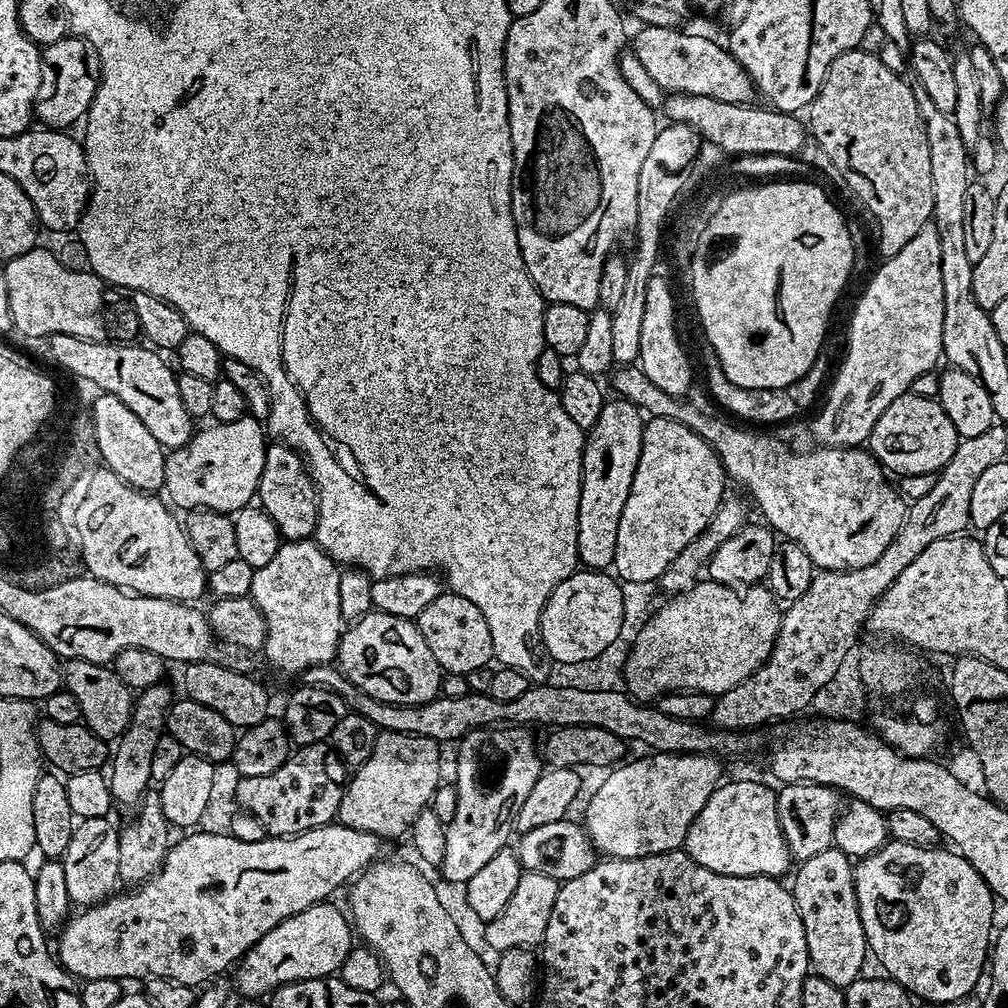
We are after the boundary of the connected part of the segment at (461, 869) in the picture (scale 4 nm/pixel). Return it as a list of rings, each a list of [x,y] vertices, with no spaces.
[[[512,726],[507,730],[493,730],[491,727],[475,728],[467,732],[458,742],[460,748],[456,752],[456,779],[454,785],[457,794],[457,805],[454,816],[446,825],[446,854],[438,865],[441,877],[450,882],[468,883],[494,854],[505,851],[508,839],[514,836],[514,825],[518,810],[522,810],[522,802],[538,782],[542,771],[542,756],[538,751],[538,740],[531,736],[524,726]]]

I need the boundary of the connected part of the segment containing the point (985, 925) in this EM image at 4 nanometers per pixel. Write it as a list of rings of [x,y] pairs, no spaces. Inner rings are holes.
[[[889,839],[874,854],[863,857],[855,865],[856,873],[854,874],[854,886],[858,894],[858,910],[862,918],[862,930],[868,939],[868,951],[881,964],[883,971],[887,973],[893,980],[897,980],[900,985],[906,989],[913,997],[921,996],[924,1000],[929,1000],[932,1006],[939,1006],[942,1002],[954,1002],[955,1000],[963,1000],[971,997],[972,992],[976,988],[976,983],[980,980],[980,975],[985,975],[986,965],[990,960],[990,941],[994,936],[994,927],[992,928],[992,904],[994,905],[994,897],[991,890],[986,886],[986,882],[978,874],[978,870],[974,870],[974,866],[970,866],[970,862],[966,862],[966,858],[955,850],[949,850],[944,846],[934,848],[923,848],[922,846],[910,846],[910,842],[898,842]]]

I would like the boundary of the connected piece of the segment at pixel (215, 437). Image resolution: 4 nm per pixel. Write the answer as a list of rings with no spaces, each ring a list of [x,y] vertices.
[[[249,415],[238,418],[238,422],[213,423],[211,427],[199,429],[188,443],[167,453],[162,488],[172,492],[171,503],[177,509],[209,508],[234,514],[239,508],[249,507],[256,496],[269,446],[266,428]]]

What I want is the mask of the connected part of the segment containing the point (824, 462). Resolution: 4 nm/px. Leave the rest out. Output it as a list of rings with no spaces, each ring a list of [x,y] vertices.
[[[620,366],[611,373],[612,388],[617,397],[626,399],[639,408],[641,413],[649,417],[670,418],[686,425],[694,434],[701,436],[720,457],[729,481],[737,480],[752,495],[754,503],[760,507],[763,523],[773,533],[781,532],[785,541],[792,541],[812,559],[817,569],[830,572],[858,570],[862,566],[870,566],[877,558],[882,558],[882,550],[894,542],[898,530],[904,525],[906,500],[891,484],[889,473],[883,464],[872,455],[871,451],[859,448],[825,448],[812,446],[809,452],[795,452],[787,448],[780,440],[772,436],[759,436],[759,431],[749,430],[735,423],[727,424],[724,420],[715,420],[707,416],[700,408],[687,404],[687,399],[666,394],[666,390],[658,390],[650,378],[638,366]]]

